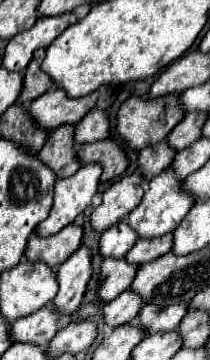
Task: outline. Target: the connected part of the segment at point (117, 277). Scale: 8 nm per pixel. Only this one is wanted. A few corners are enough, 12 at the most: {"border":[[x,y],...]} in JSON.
{"border":[[106,257],[98,299],[108,303],[130,289],[140,265]]}

